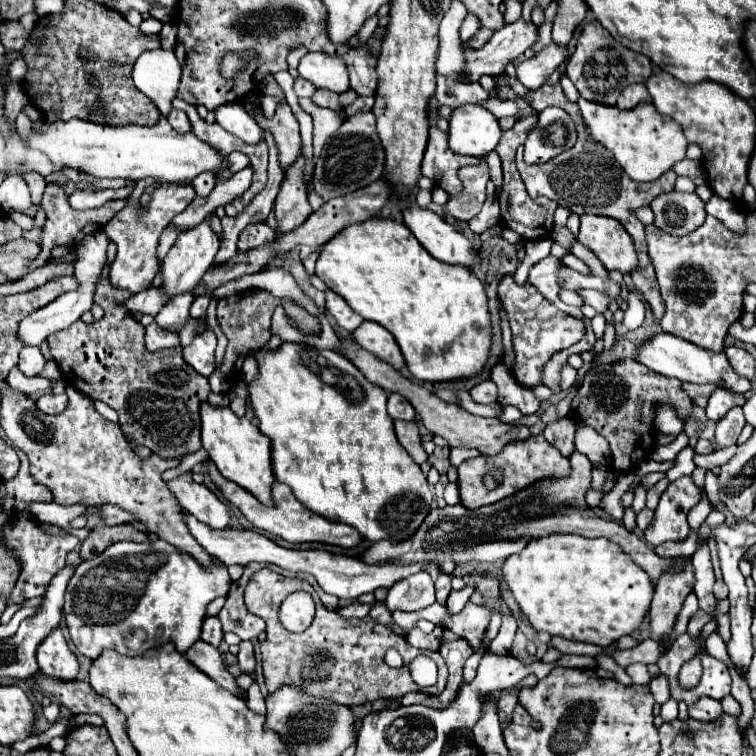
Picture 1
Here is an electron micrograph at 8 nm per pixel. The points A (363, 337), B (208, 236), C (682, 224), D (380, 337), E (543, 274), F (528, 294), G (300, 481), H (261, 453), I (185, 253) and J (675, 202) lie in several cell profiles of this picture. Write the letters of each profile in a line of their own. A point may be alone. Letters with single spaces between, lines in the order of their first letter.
A D
B I
C J
E
F
G
H

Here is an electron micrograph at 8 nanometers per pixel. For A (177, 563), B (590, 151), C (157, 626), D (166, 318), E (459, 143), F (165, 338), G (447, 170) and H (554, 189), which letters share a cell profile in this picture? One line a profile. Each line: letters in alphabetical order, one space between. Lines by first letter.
A C
B H
D
E
F
G

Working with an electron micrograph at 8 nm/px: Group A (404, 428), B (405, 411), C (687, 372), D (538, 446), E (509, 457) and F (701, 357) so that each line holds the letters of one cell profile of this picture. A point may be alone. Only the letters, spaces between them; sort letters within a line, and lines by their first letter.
A
B
C F
D E

